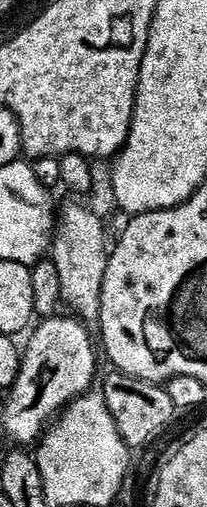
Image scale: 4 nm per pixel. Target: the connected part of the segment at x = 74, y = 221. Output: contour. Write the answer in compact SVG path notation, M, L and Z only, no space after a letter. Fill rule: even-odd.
M73 201L77 203L65 203L60 204L59 207L59 218L55 223L55 238L51 244L51 259L52 262L57 264L57 272L59 273L59 281L61 282L61 298L63 300L64 306L66 308L70 307L72 314L74 316L80 317L82 320L90 321L89 319L96 320L98 316L101 314L101 290L103 289L103 279L105 277L105 270L107 269L107 265L109 264L109 256L111 254L110 248L107 246L105 248L105 235L103 232L97 228L97 219L92 215L91 212L88 211L87 208L84 207L84 202L81 201Z

